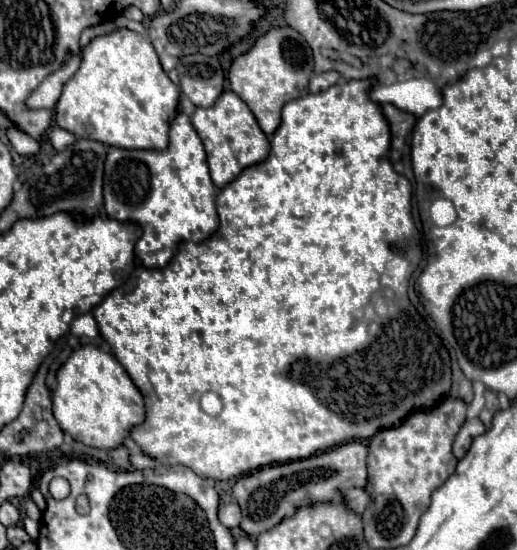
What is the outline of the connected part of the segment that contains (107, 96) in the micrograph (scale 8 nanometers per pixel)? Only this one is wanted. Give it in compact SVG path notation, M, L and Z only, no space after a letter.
M120 29L112 35L100 35L92 39L82 51L82 65L64 85L64 91L58 99L56 123L78 137L100 141L110 147L164 151L168 147L170 125L178 115L178 105L180 89L164 73L150 39L130 29Z

